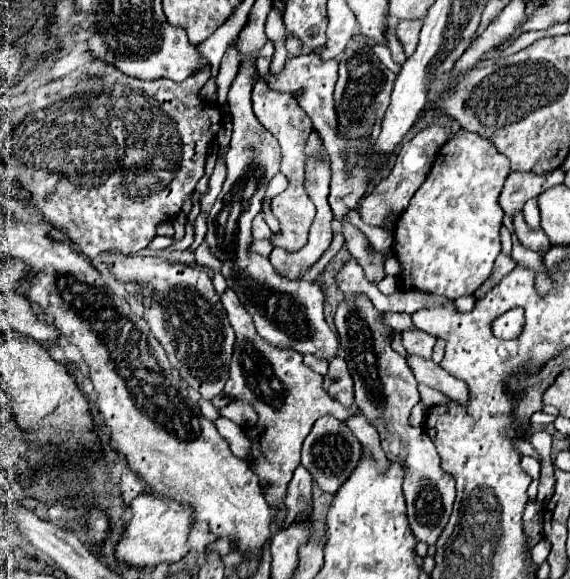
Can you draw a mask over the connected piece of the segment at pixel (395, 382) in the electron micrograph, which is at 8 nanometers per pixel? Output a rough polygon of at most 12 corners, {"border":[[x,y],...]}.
{"border":[[346,296],[334,314],[356,404],[406,468],[416,540],[450,518],[454,478],[408,420],[416,378],[380,312]]}

